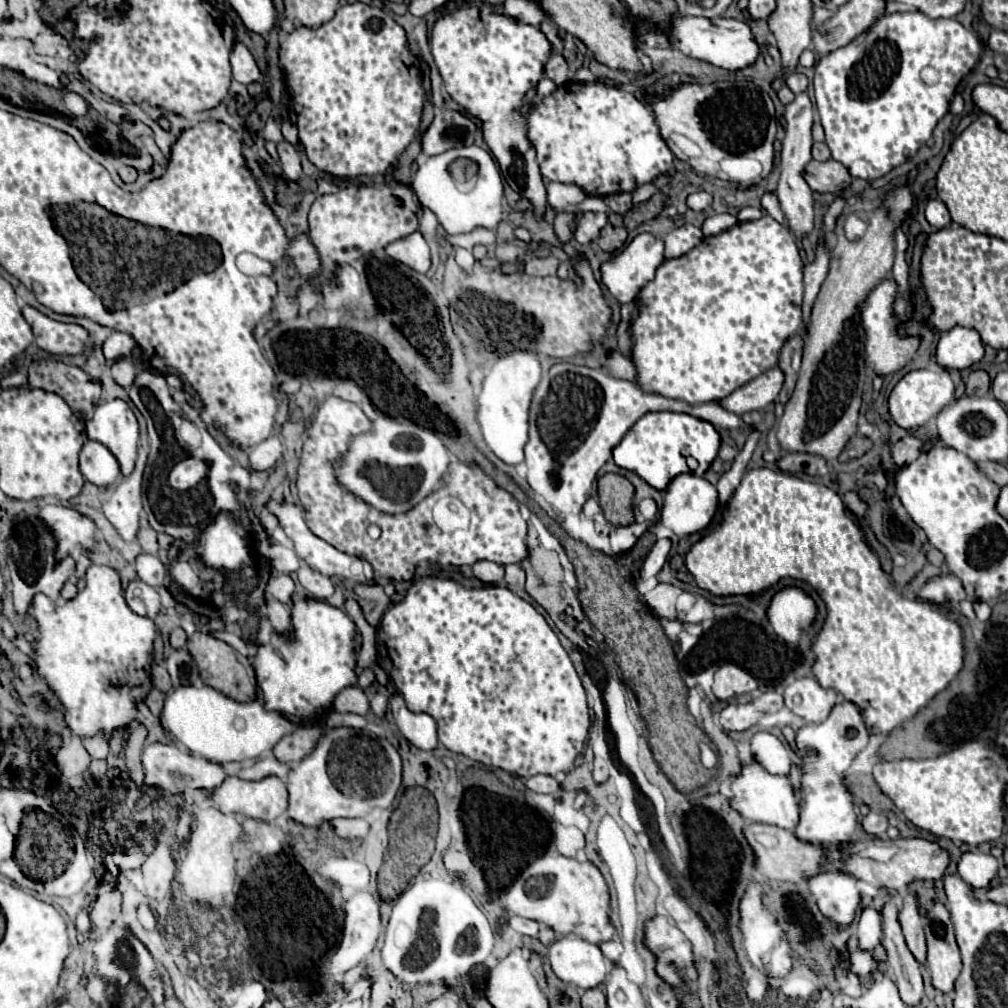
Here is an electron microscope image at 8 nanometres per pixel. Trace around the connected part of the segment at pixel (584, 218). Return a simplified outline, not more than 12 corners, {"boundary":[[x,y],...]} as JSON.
{"boundary":[[580,212],[574,238],[590,244],[608,224],[608,214]]}

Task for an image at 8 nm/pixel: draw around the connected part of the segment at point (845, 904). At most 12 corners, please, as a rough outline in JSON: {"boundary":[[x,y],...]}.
{"boundary":[[842,872],[810,878],[828,918],[850,924],[860,910],[856,880]]}

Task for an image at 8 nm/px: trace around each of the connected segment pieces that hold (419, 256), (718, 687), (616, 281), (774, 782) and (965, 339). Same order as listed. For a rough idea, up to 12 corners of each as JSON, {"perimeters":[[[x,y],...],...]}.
{"perimeters":[[[418,230],[386,246],[386,254],[422,274],[430,246]],[[736,664],[720,666],[712,686],[728,700],[752,692],[758,680]],[[634,236],[600,266],[602,282],[620,304],[664,262],[664,240]],[[744,764],[732,808],[750,822],[798,826],[786,776]],[[964,326],[940,334],[936,362],[964,370],[980,362],[984,344]]]}

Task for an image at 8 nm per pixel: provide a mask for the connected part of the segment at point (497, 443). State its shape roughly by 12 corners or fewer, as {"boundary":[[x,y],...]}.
{"boundary":[[502,354],[478,396],[478,422],[506,464],[524,460],[540,360]]}

